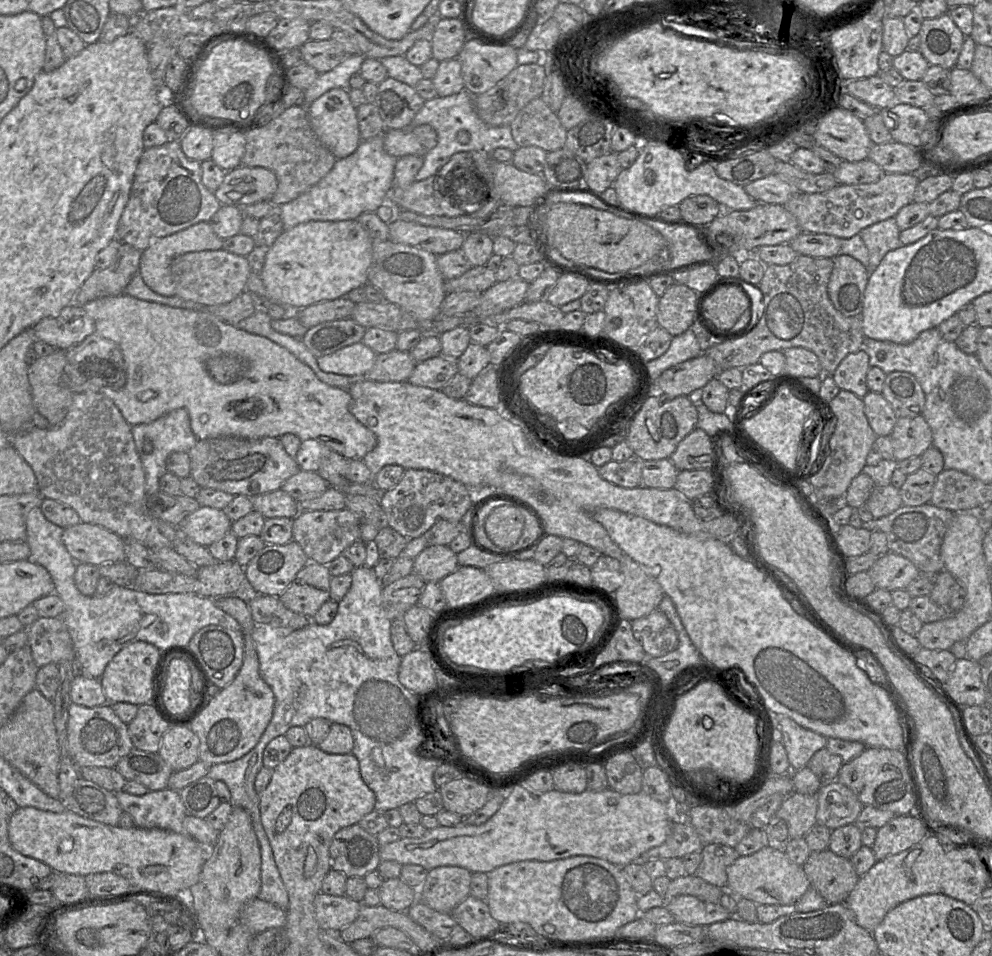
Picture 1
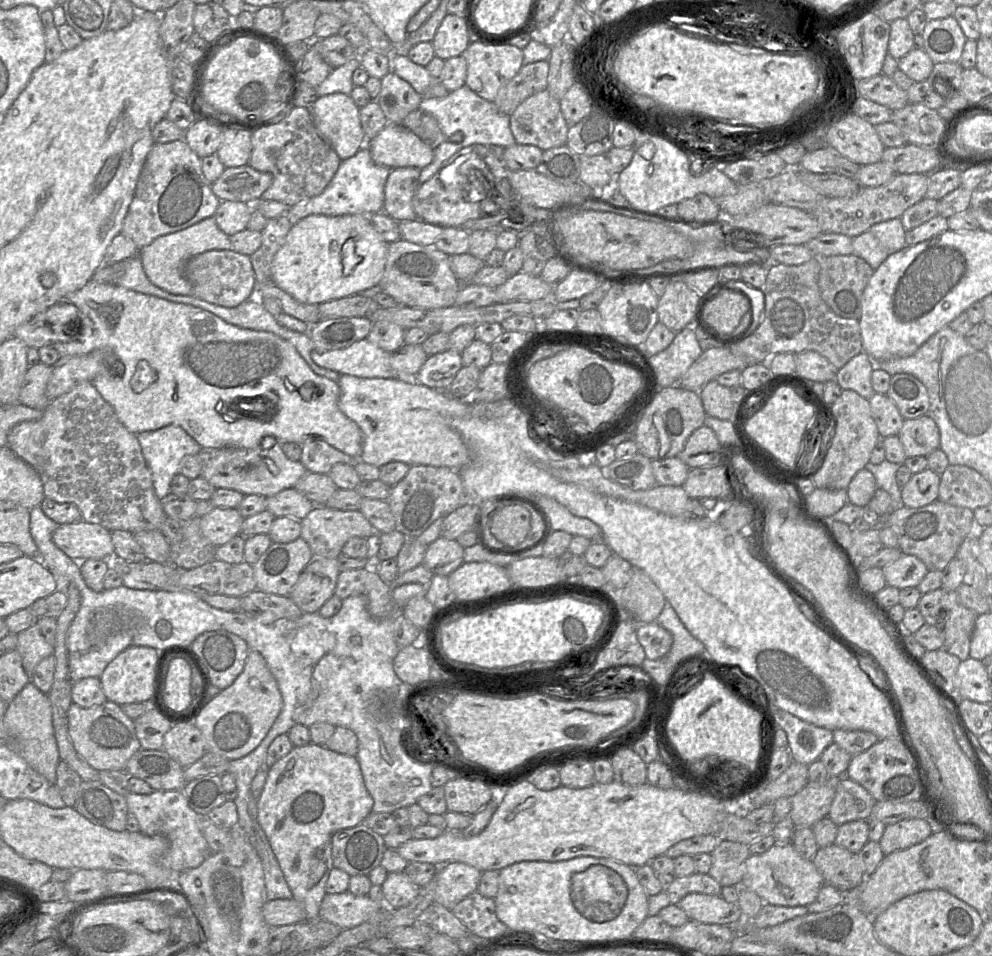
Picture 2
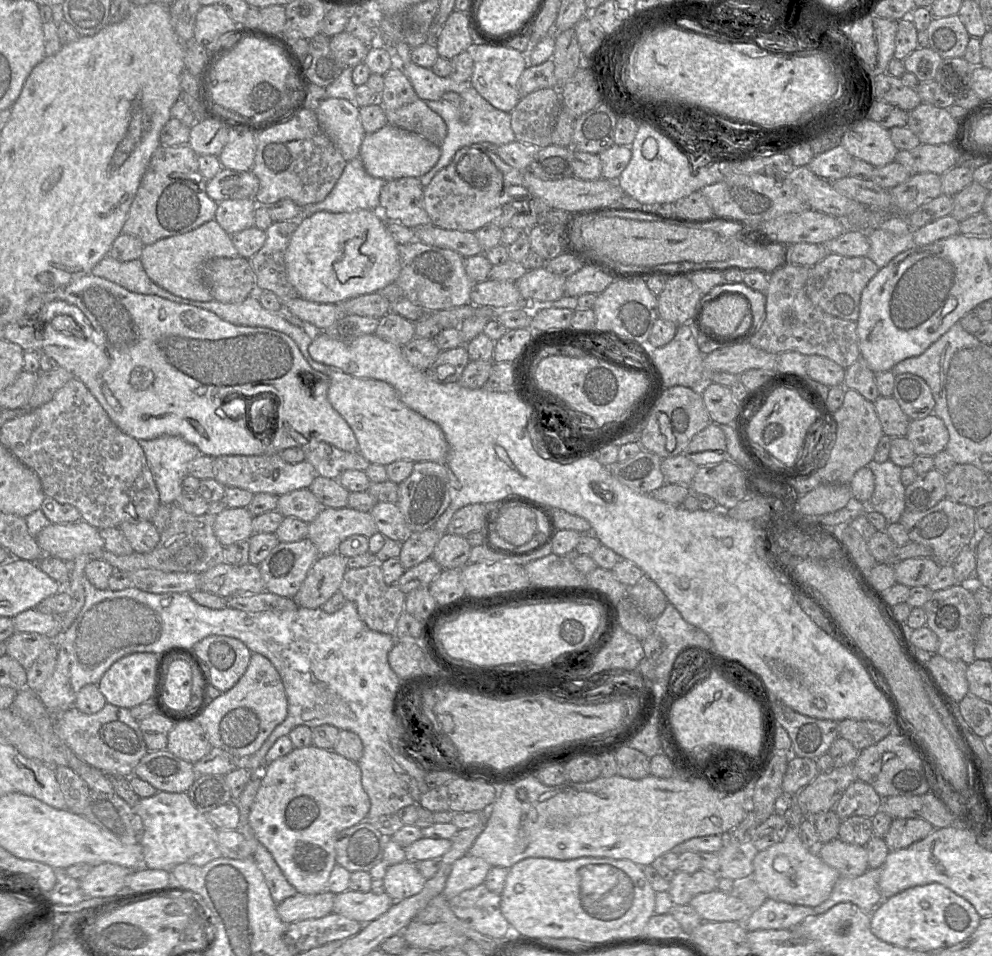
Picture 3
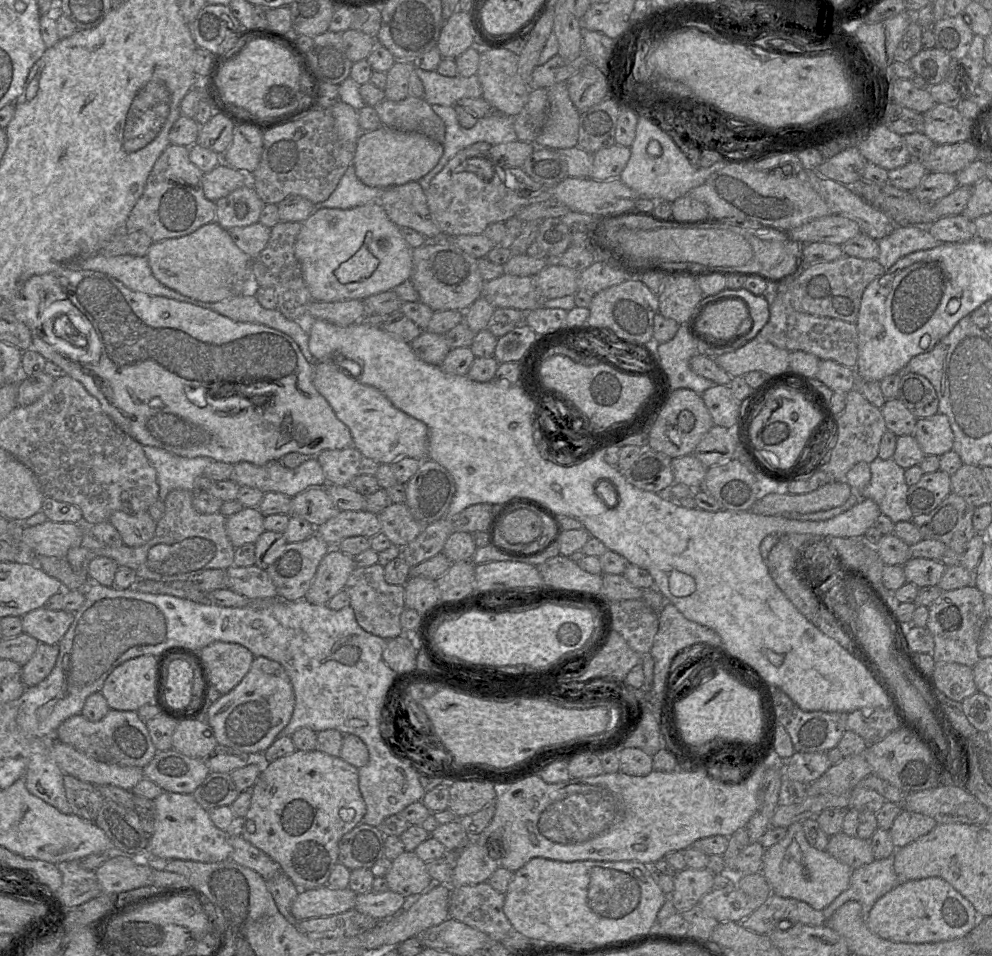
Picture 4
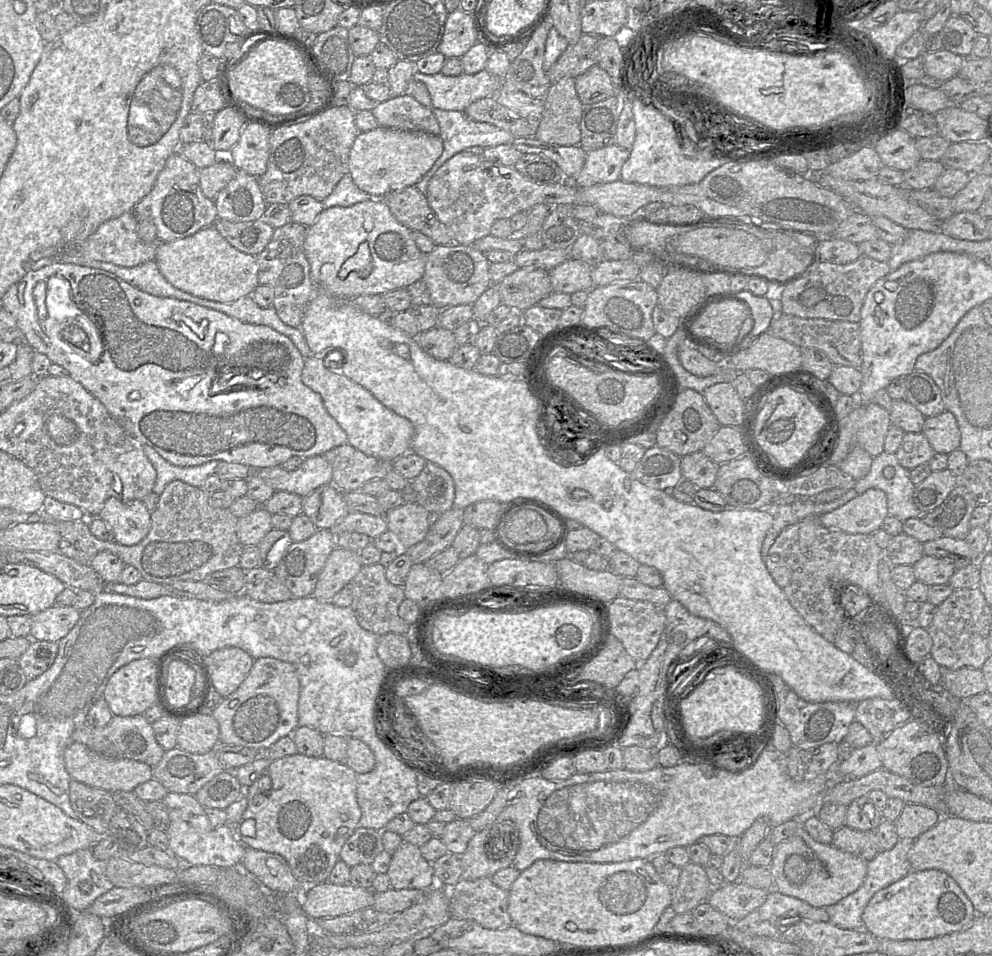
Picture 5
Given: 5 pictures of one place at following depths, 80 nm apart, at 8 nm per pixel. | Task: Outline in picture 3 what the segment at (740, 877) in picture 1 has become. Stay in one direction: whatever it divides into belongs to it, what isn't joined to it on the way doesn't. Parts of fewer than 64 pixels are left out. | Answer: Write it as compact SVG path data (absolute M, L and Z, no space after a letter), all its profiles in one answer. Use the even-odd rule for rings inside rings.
M796 795L791 796L791 806L784 816L787 828L781 841L757 853L753 860L752 877L768 898L814 908L829 897L840 875L818 855L811 854L801 842L799 827L804 820L804 812Z

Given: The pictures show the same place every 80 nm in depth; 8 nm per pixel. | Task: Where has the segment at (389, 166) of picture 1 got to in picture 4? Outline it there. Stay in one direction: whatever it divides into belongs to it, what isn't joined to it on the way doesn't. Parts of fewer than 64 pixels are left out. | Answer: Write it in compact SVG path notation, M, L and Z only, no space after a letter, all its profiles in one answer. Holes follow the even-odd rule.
M350 164L333 193L325 201L314 205L316 205L316 208L350 209L372 201L378 201L381 191L380 188L369 187L362 183L355 174L354 166Z

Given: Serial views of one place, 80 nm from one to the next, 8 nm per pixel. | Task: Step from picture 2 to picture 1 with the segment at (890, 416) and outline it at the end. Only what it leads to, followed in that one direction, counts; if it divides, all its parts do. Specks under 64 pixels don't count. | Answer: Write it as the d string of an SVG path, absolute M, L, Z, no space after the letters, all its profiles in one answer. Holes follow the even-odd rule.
M869 391L864 397L864 412L868 423L877 436L889 436L897 416L881 393Z

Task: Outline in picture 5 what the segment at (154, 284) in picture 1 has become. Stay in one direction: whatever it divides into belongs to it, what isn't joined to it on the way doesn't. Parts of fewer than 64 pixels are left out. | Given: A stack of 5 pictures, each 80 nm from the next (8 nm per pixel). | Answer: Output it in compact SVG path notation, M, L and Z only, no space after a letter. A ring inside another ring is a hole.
M213 226L205 227L193 235L171 242L159 242L155 259L160 273L176 288L194 296L216 302L234 302L249 296L259 285L257 257L240 252L218 232Z

